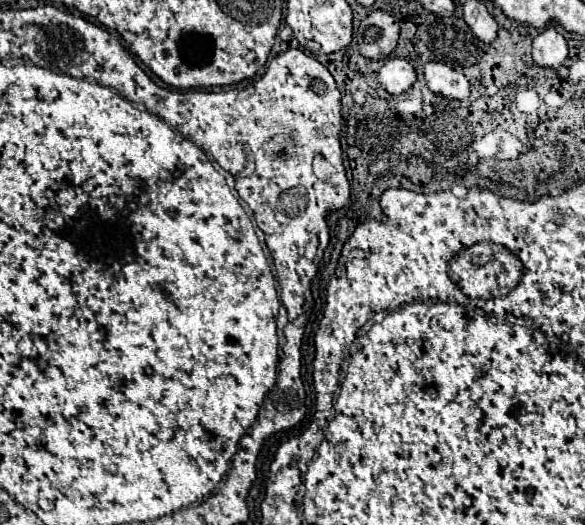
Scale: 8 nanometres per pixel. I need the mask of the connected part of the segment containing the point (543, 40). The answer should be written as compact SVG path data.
M547 26L535 40L533 40L533 60L539 66L559 68L567 58L567 40L555 26Z

